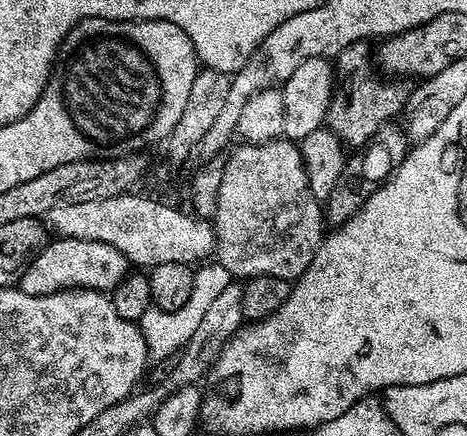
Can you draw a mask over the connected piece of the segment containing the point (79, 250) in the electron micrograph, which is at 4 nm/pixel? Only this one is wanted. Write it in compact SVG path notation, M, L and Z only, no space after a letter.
M87 238L50 239L43 251L25 266L19 287L23 294L46 296L67 288L90 288L96 292L108 293L130 271L129 260L115 250L115 246L107 246L107 242L87 242Z

